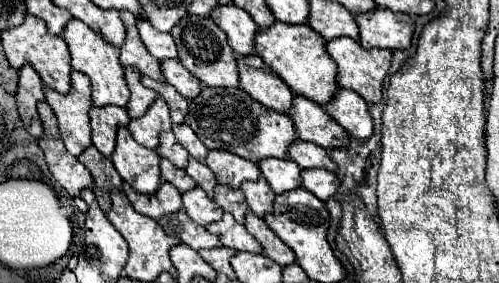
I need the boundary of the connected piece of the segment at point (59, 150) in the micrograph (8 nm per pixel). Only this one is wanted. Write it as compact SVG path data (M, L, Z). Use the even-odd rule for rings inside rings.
M46 102L38 104L38 114L44 124L44 136L38 140L38 146L44 150L48 168L52 172L52 176L60 182L60 186L74 198L74 204L78 206L78 210L86 212L88 204L80 198L80 192L84 188L94 186L92 174L88 172L88 168L84 164L80 164L80 160L76 156L72 156L66 150L60 130L58 130L58 120Z

